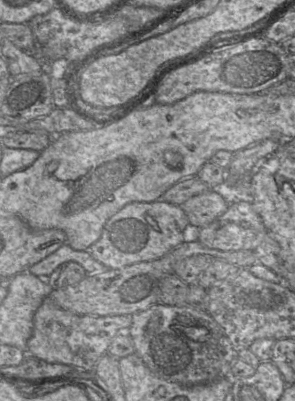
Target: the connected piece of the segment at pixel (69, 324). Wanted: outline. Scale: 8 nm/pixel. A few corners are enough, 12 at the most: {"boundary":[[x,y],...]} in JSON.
{"boundary":[[46,297],[27,353],[93,371],[131,315],[78,315]]}

